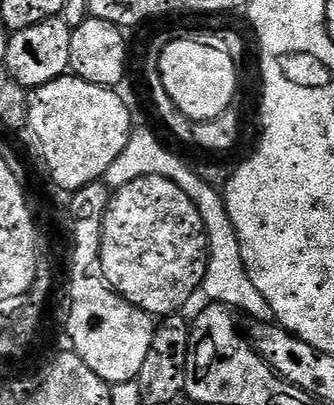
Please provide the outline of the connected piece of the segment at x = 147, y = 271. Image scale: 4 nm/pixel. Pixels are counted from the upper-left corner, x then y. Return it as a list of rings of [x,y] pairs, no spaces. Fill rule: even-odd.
[[[139,176],[138,179],[131,180],[130,183],[124,184],[122,188],[115,190],[111,194],[107,210],[104,212],[103,233],[100,236],[100,269],[103,272],[104,281],[107,282],[120,297],[126,299],[132,306],[138,307],[151,317],[173,316],[181,310],[179,308],[186,304],[195,292],[199,292],[199,289],[204,284],[207,266],[208,233],[205,231],[204,220],[197,209],[197,205],[176,183],[170,179],[166,179],[165,176]]]

